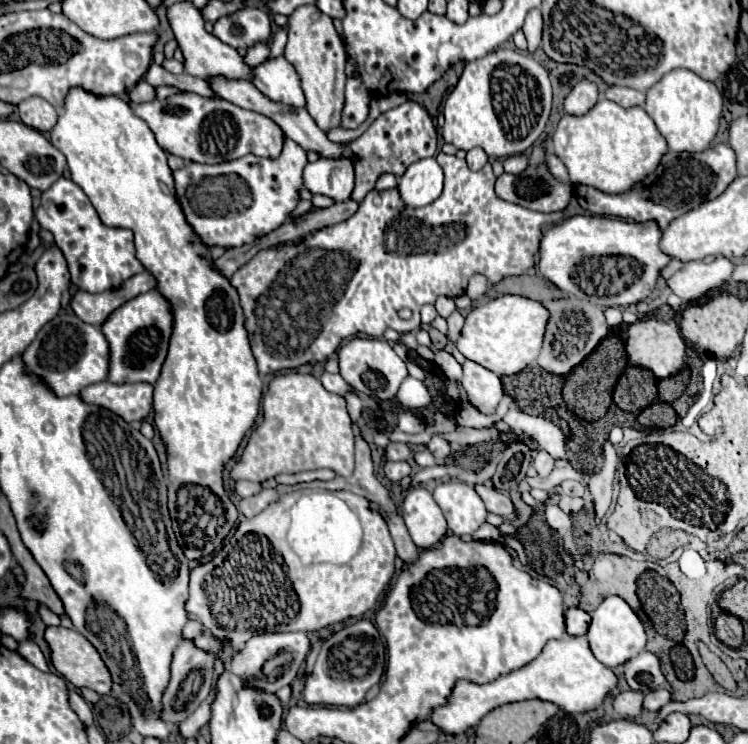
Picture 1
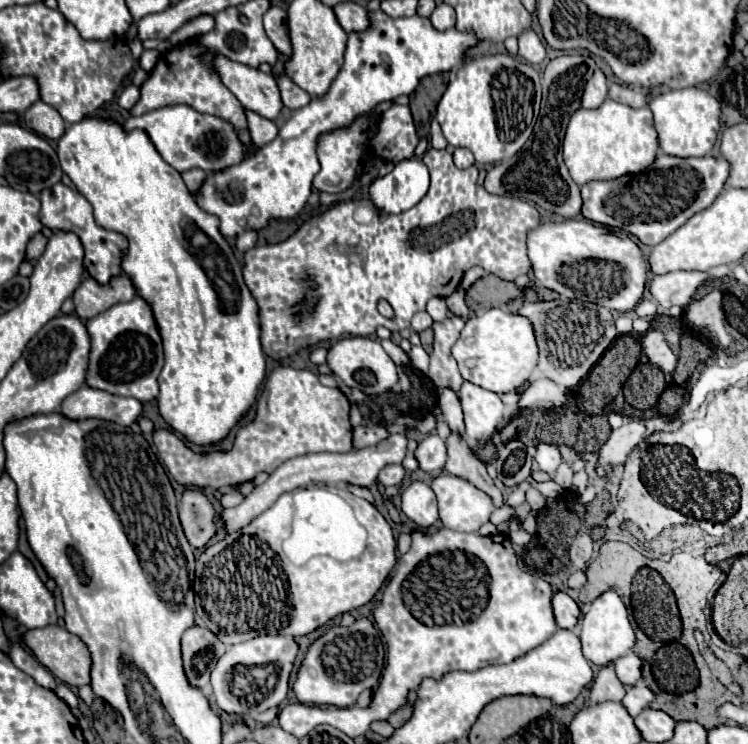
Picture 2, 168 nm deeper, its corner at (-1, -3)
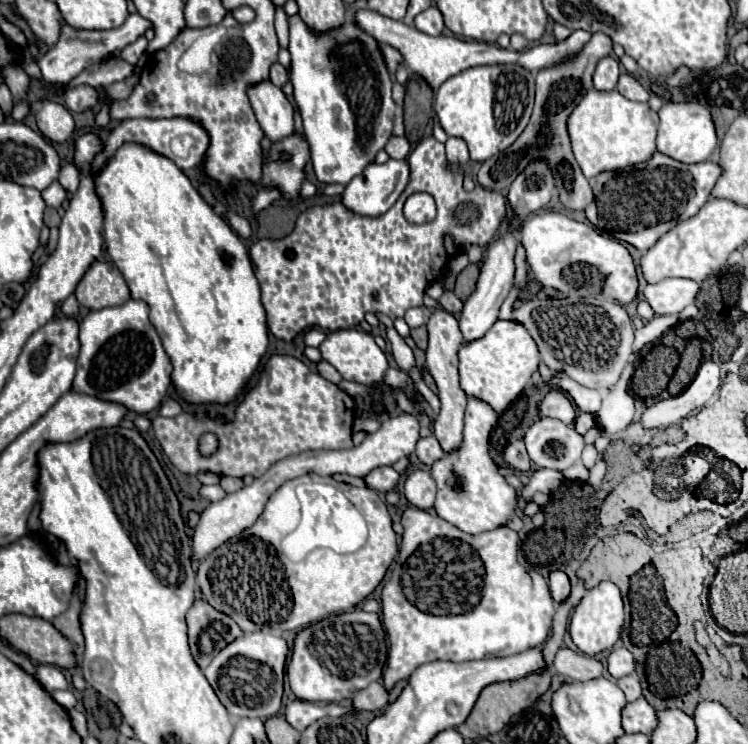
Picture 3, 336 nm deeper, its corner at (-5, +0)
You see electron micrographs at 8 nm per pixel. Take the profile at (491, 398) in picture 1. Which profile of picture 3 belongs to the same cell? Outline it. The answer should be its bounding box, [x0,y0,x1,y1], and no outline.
[430,398,518,534]

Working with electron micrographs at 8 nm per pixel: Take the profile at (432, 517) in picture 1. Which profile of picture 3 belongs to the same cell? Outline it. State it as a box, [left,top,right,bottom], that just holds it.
[404,470,436,510]

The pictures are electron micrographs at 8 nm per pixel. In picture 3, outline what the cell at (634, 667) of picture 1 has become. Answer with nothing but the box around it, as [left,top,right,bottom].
[606,646,634,678]

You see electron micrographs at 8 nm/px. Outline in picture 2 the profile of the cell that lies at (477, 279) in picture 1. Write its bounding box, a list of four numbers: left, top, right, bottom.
[460,267,486,291]

